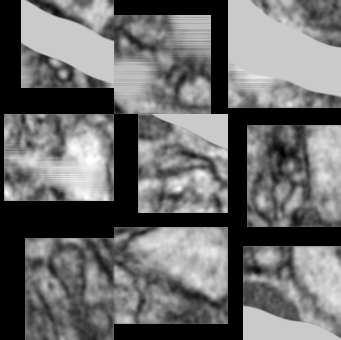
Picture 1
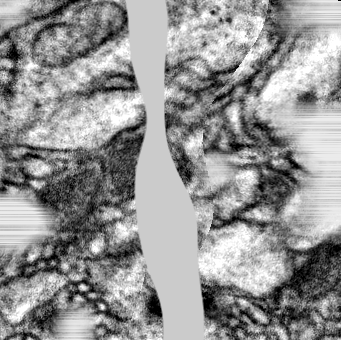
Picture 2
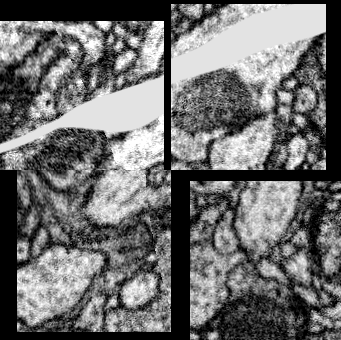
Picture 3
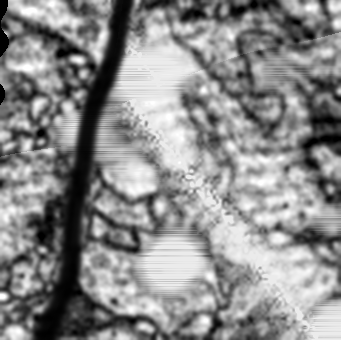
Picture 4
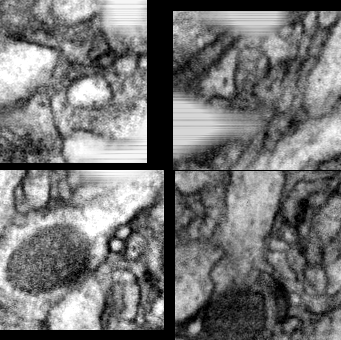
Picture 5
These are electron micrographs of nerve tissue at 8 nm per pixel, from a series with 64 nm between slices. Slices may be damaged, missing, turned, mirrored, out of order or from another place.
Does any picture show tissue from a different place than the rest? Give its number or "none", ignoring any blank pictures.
none

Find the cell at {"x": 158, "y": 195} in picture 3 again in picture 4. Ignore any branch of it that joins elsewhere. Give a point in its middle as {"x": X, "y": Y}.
{"x": 110, "y": 207}

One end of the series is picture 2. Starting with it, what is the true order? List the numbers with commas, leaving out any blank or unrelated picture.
2, 4, 1, 5, 3

